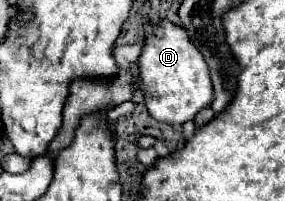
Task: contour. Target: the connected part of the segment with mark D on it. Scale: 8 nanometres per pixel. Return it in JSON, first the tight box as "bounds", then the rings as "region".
{"bounds":[138,19,212,125],"region":[[[156,19],[148,25],[146,43],[138,57],[140,79],[144,83],[144,103],[148,113],[162,123],[182,125],[192,121],[212,103],[210,71],[200,51],[190,43],[186,31],[168,19]]]}

